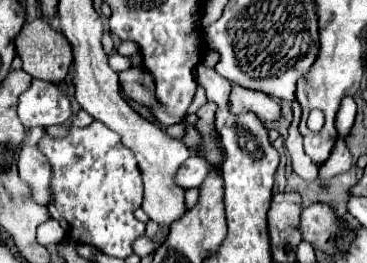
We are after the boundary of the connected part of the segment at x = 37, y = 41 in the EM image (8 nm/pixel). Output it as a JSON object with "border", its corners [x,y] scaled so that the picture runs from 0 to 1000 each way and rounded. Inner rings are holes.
{"border":[[[120,72],[65,87],[44,141],[44,202],[76,285],[142,316],[169,308],[196,247],[196,171]]]}

